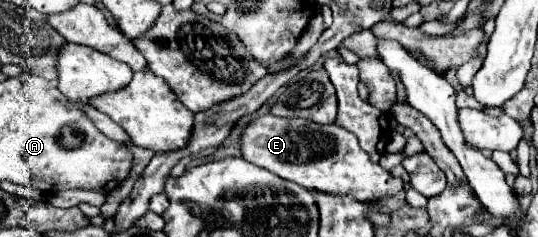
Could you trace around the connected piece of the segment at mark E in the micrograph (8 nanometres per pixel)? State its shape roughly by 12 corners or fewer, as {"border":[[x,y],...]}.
{"border":[[275,114],[243,158],[307,190],[379,202],[403,180],[337,124]]}

